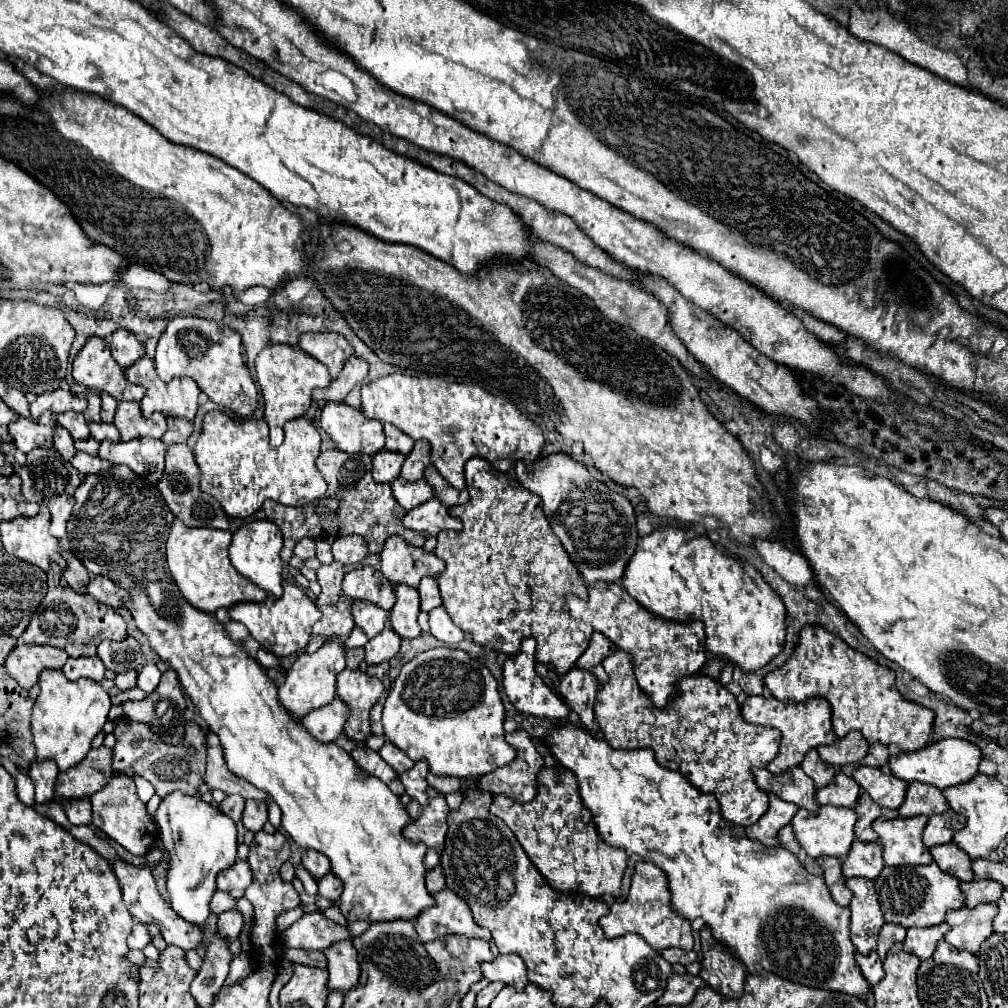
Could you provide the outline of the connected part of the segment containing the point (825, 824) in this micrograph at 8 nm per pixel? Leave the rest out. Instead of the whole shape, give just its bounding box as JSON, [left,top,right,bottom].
[792,806,856,858]

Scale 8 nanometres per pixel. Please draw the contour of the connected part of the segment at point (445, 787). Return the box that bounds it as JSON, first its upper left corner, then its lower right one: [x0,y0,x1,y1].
[426,774,460,796]

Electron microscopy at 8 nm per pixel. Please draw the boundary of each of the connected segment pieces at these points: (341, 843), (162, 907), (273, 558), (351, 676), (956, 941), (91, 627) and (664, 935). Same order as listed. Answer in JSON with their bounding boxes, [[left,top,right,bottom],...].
[[66,464,434,922],[112,858,202,950],[230,520,282,596],[338,670,384,742],[944,904,996,954],[20,566,128,658],[600,862,694,950]]

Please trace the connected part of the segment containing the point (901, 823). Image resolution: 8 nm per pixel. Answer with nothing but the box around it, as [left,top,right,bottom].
[872,816,932,866]

